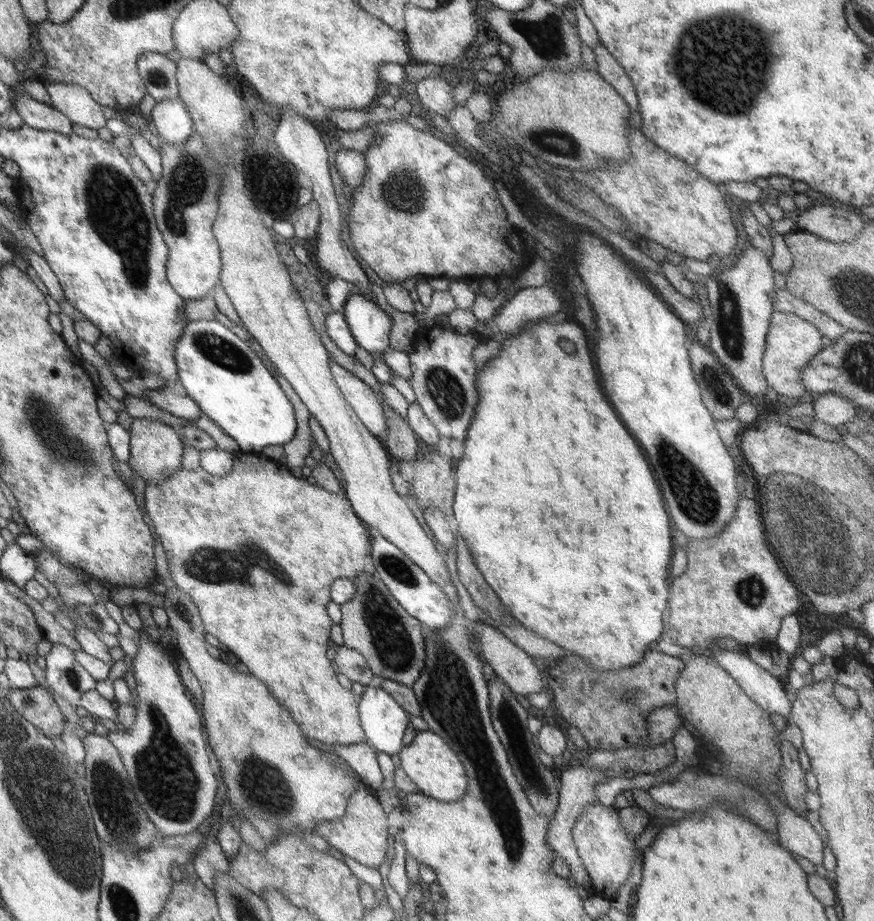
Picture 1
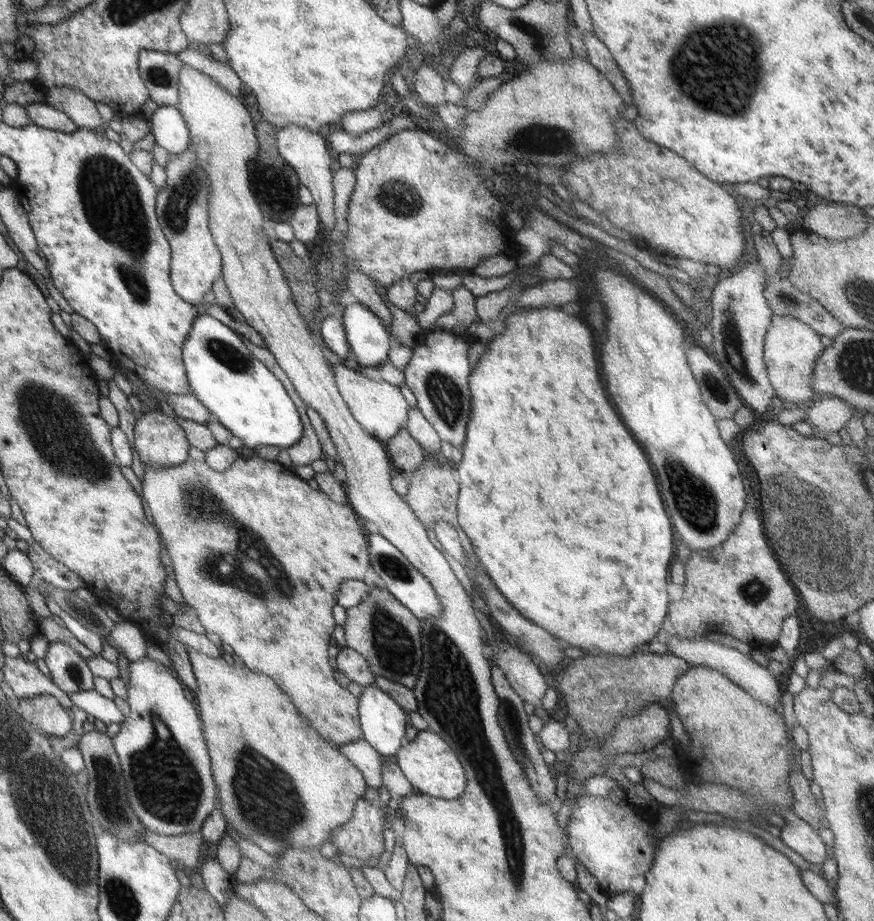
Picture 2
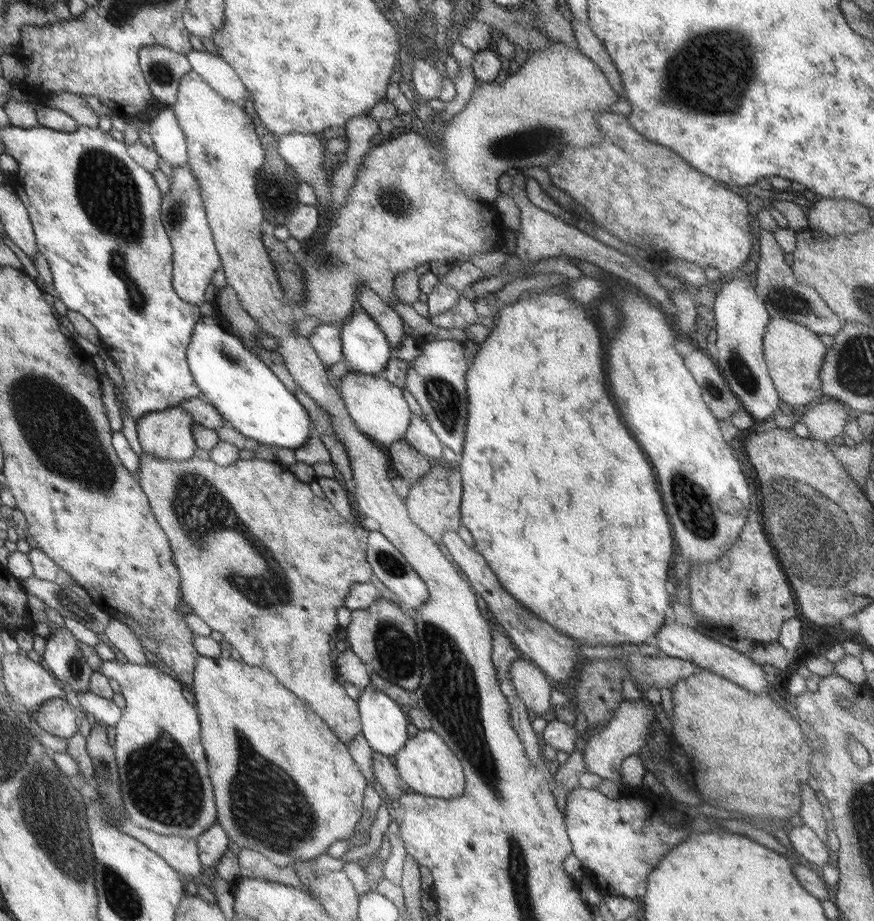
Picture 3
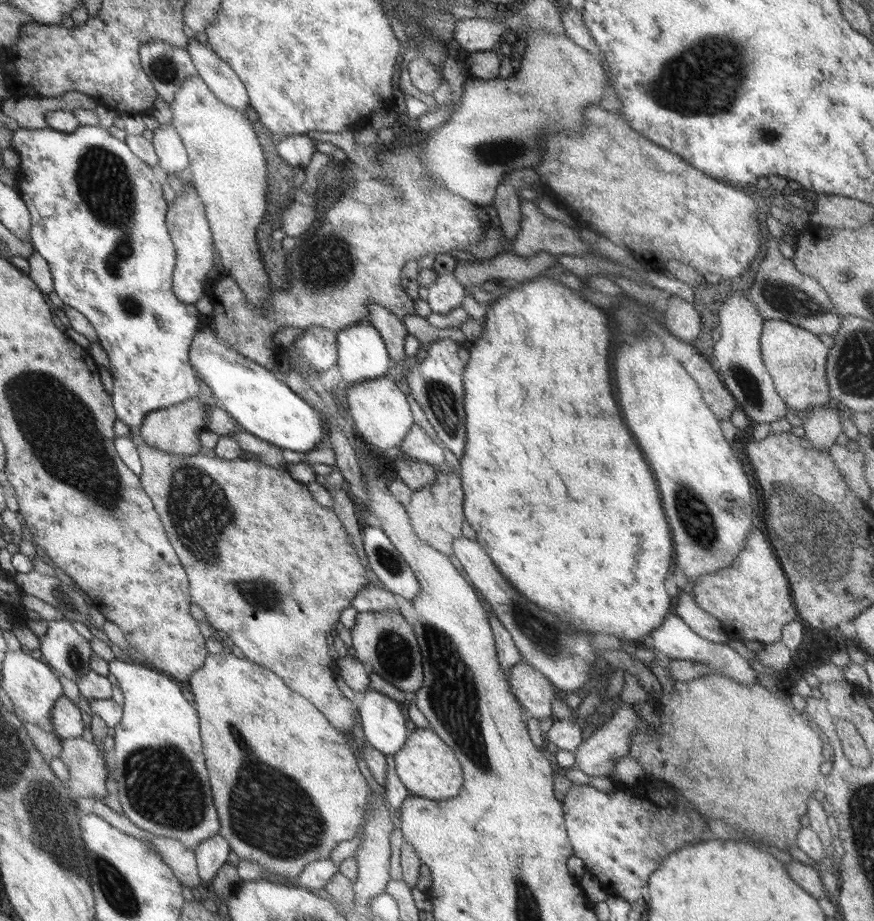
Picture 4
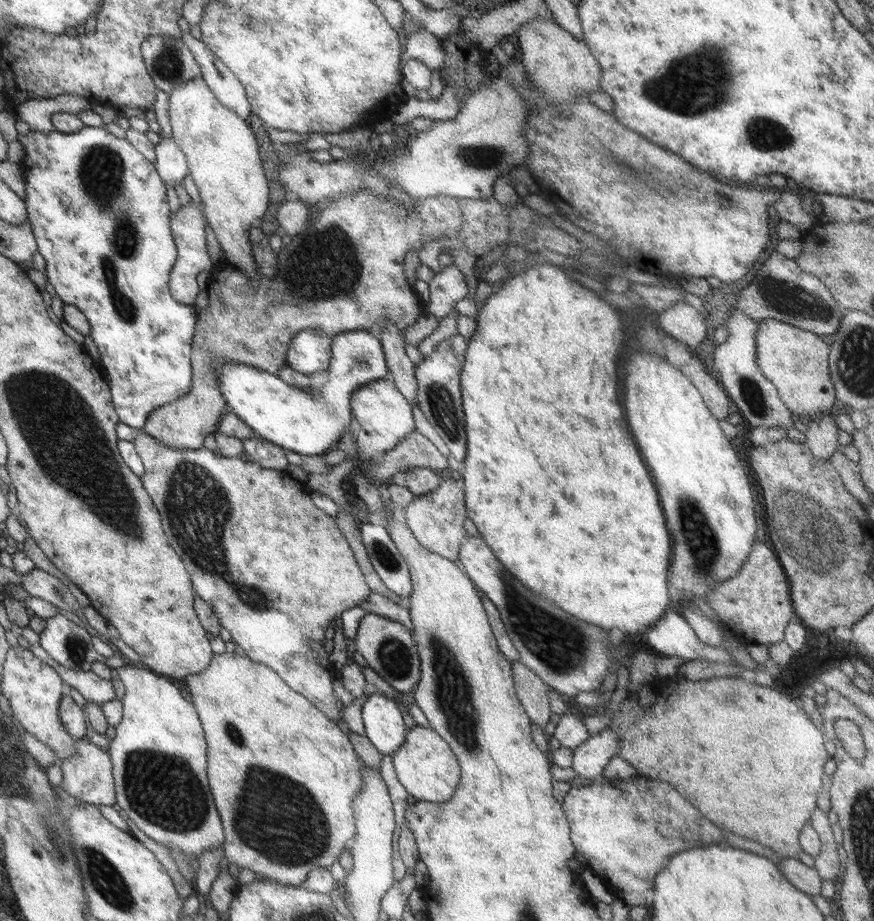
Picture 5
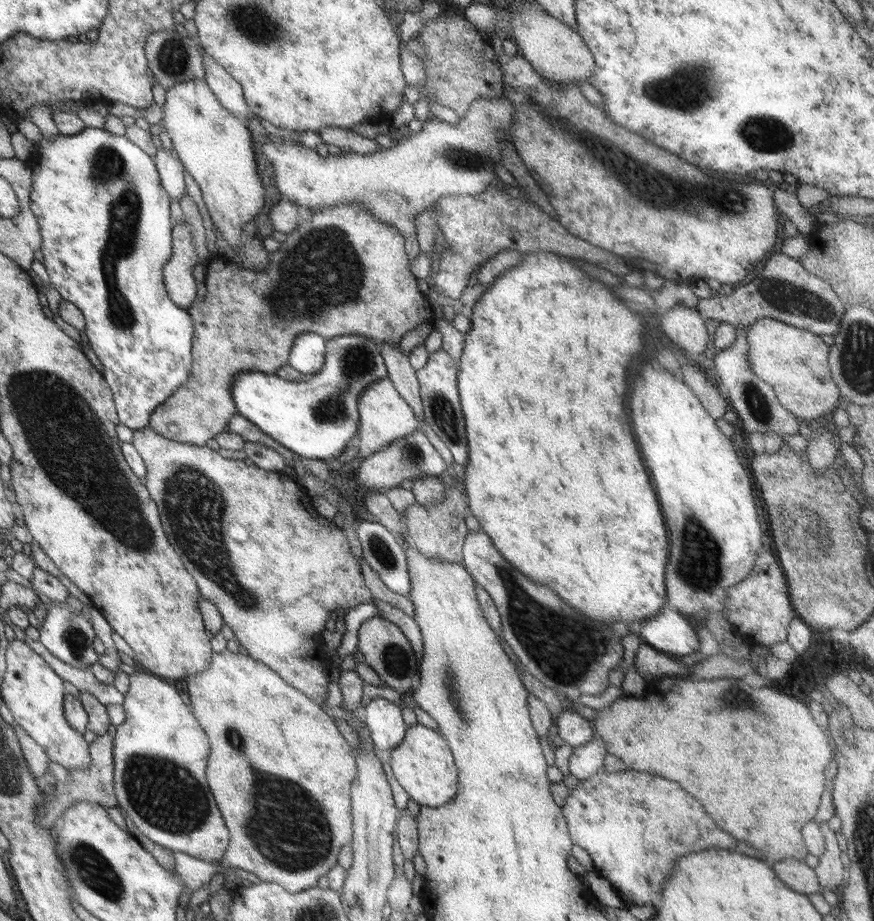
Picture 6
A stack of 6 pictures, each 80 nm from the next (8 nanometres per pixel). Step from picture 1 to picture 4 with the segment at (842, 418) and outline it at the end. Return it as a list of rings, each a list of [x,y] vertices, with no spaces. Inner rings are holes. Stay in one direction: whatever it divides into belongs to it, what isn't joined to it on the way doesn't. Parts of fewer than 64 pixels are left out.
[[[817,407],[808,412],[802,428],[805,431],[804,437],[817,450],[827,450],[829,445],[835,442],[835,438],[841,434],[839,414],[834,407]]]

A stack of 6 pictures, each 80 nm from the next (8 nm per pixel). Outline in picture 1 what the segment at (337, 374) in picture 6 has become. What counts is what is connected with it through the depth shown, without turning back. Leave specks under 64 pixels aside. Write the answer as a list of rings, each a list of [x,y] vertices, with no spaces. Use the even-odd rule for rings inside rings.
[[[354,292],[346,298],[343,316],[359,348],[371,356],[383,356],[388,351],[388,333],[392,322],[376,300]],[[214,320],[188,322],[174,344],[173,363],[183,393],[230,436],[244,454],[258,454],[263,446],[287,442],[297,424],[291,404],[249,343],[241,341]]]

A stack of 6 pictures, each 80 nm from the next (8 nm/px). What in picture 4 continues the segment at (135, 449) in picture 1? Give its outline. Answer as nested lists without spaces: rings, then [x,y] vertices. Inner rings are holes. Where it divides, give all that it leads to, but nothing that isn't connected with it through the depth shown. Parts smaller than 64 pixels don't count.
[[[197,375],[195,376],[197,386],[199,386],[199,395],[195,395],[193,399],[182,404],[148,412],[143,418],[141,426],[136,429],[137,438],[140,441],[144,441],[148,446],[152,446],[165,454],[174,454],[175,456],[191,456],[199,452],[201,446],[198,436],[201,432],[207,430],[204,408],[216,402],[207,389],[207,385]]]

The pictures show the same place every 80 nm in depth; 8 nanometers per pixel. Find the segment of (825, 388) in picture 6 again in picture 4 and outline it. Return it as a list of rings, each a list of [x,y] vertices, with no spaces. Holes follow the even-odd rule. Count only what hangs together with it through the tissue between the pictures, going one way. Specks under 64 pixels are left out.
[[[764,320],[760,336],[761,362],[779,396],[791,410],[807,410],[823,407],[827,404],[829,387],[825,381],[825,366],[829,349],[817,338],[782,320]]]

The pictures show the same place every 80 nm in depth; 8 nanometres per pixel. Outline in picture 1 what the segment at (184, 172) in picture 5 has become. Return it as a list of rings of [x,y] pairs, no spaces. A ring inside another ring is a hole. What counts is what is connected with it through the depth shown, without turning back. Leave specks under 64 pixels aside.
[[[178,96],[156,102],[150,113],[155,126],[154,132],[163,143],[181,144],[193,133],[193,121]]]

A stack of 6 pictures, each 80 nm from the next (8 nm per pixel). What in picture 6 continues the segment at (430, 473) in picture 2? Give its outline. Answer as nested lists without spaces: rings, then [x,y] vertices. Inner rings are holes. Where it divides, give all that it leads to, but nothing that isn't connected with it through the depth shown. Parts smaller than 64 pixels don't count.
[[[444,486],[441,502],[432,505],[411,505],[403,512],[407,538],[414,547],[430,559],[439,559],[450,563],[462,562],[462,544],[468,533],[465,517],[470,514],[465,496],[454,486]]]

